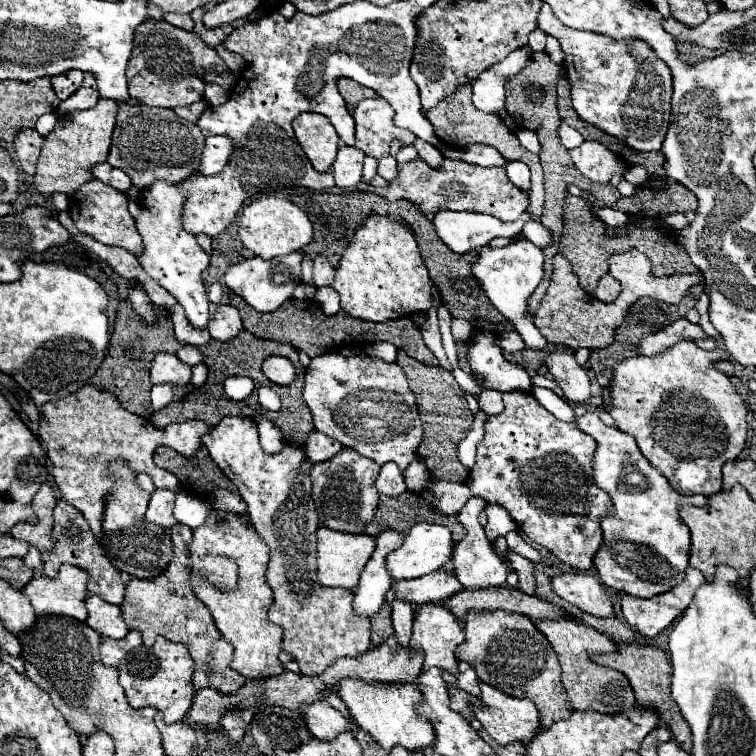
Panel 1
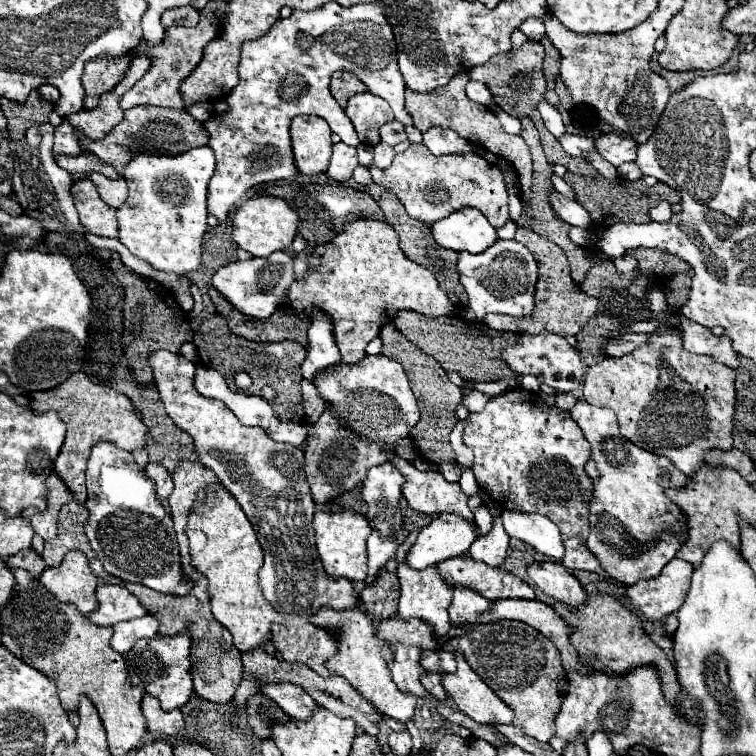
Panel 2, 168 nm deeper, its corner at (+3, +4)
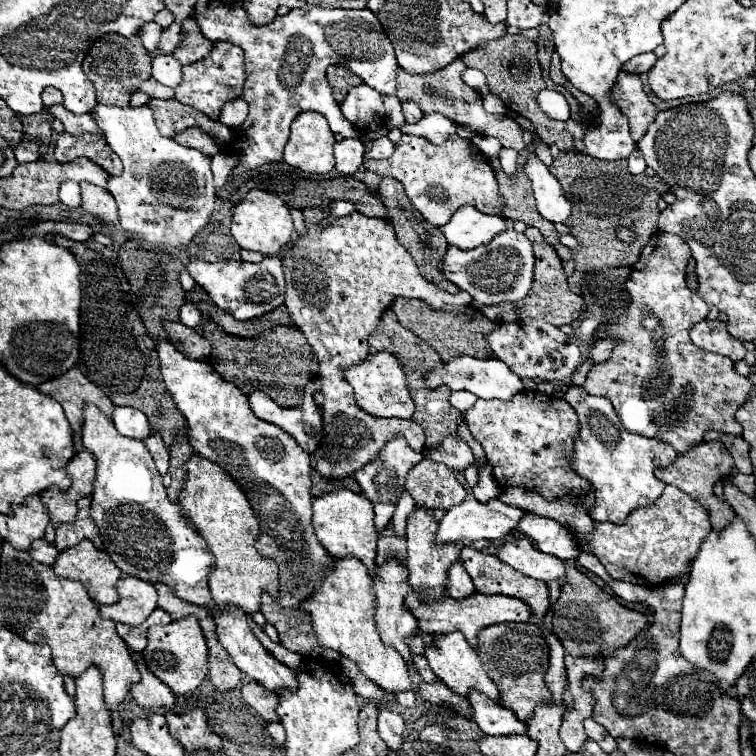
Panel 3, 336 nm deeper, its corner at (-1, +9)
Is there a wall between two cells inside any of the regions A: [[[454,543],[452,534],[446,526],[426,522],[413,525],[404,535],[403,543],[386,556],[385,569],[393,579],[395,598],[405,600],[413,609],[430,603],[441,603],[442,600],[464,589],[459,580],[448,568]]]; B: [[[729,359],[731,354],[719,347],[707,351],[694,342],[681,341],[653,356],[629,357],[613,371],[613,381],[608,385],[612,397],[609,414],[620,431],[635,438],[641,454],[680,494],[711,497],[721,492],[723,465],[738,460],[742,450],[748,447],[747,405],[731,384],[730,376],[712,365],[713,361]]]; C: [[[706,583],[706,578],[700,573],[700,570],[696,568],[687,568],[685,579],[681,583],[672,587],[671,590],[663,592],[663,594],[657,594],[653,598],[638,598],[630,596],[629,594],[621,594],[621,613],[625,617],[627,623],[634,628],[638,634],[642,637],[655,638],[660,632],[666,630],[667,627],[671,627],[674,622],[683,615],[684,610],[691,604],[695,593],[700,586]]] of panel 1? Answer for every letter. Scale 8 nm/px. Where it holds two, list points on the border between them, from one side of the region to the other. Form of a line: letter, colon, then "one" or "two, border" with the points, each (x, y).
A: two, border (446, 567), (442, 566), (420, 577), (393, 580)
B: one
C: one

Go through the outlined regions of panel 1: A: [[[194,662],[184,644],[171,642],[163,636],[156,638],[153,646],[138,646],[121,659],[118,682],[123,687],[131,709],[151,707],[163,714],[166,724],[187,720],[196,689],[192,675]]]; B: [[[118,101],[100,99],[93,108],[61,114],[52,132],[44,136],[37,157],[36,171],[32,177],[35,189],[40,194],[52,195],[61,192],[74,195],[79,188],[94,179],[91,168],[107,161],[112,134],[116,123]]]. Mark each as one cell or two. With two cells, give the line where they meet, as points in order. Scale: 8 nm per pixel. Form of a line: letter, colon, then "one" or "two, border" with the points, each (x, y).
A: one
B: one

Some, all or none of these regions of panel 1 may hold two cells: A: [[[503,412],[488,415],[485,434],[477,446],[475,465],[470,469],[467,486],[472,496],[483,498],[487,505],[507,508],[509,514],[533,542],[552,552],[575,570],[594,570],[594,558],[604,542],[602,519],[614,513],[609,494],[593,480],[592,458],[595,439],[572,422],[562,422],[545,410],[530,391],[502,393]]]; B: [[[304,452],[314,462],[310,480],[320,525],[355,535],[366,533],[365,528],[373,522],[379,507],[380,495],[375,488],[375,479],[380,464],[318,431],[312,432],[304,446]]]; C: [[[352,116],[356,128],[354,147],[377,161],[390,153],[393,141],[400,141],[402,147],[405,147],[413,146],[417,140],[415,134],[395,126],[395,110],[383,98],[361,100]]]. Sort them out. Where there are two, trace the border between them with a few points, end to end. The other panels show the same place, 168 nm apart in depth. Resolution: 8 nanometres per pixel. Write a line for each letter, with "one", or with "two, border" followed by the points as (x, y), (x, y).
A: one
B: two, border (343, 446), (342, 450), (333, 457), (314, 463)
C: one

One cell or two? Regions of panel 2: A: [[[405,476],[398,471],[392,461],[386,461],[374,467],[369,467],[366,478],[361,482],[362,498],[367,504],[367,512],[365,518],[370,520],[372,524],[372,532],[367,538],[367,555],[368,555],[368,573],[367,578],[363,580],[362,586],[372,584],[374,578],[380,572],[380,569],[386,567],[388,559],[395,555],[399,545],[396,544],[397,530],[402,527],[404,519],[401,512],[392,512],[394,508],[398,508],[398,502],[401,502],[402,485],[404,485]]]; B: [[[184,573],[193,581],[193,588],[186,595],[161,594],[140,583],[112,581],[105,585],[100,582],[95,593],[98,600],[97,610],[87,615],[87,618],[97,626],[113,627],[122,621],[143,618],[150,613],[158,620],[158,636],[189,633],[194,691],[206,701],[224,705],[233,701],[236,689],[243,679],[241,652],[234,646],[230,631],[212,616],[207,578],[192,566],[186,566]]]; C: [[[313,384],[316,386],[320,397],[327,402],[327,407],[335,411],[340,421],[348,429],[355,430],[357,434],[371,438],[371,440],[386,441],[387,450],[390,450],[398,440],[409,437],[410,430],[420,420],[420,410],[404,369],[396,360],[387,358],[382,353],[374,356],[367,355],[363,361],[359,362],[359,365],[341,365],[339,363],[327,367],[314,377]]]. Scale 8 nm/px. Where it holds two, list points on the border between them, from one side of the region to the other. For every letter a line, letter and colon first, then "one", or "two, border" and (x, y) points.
A: one
B: two, border (121, 583), (139, 599), (139, 602), (149, 612)
C: one

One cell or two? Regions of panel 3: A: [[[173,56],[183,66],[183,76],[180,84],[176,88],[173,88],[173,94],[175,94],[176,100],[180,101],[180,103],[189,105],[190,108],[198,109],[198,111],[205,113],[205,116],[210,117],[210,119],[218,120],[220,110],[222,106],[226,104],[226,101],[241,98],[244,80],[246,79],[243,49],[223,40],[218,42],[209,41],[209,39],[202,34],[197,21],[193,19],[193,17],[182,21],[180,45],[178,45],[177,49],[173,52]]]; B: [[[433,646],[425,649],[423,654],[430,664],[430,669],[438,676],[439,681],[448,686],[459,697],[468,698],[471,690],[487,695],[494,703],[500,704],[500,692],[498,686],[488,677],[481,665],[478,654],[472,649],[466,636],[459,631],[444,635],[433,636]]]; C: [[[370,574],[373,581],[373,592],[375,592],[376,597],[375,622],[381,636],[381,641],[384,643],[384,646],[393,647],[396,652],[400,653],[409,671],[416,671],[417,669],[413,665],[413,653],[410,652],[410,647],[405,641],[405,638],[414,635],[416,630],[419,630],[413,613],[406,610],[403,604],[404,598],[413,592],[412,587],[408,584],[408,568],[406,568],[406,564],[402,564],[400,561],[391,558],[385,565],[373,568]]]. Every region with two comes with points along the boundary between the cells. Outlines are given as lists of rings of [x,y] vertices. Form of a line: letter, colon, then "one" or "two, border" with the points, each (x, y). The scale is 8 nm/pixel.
A: two, border (213, 42), (211, 49), (205, 56), (183, 66)
B: one
C: one

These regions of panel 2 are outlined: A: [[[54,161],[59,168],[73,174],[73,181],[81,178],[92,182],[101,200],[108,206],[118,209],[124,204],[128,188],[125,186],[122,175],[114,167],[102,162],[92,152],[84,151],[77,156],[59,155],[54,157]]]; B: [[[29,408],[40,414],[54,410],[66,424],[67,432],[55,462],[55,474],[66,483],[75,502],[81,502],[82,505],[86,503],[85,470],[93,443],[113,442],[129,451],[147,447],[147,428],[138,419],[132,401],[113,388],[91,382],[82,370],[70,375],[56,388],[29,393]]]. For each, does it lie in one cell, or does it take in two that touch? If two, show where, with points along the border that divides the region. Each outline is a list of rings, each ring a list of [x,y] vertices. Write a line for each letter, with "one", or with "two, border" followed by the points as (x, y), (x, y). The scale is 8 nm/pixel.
A: two, border (73, 175), (99, 172), (109, 179), (121, 177)
B: one

